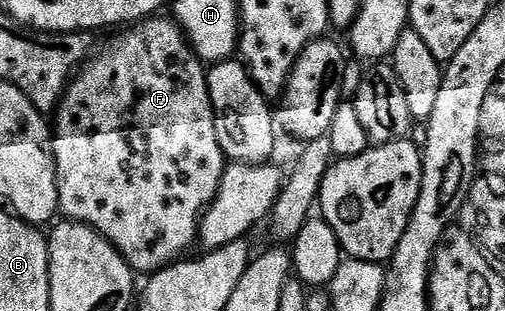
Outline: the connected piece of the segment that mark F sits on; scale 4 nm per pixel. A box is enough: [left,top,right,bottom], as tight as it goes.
[52,17,227,273]

